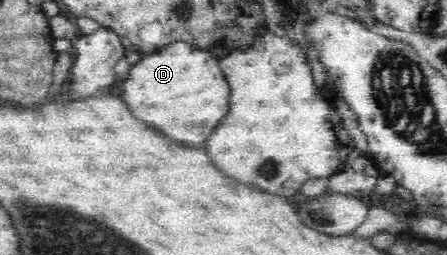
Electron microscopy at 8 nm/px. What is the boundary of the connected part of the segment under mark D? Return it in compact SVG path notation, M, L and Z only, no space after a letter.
M182 41L169 44L159 54L143 56L138 63L132 65L123 84L123 100L127 102L127 106L139 120L151 124L165 136L189 148L197 148L201 144L206 144L215 129L229 116L227 112L231 112L230 86L220 67L219 57L215 57L206 49L194 48L191 44Z

